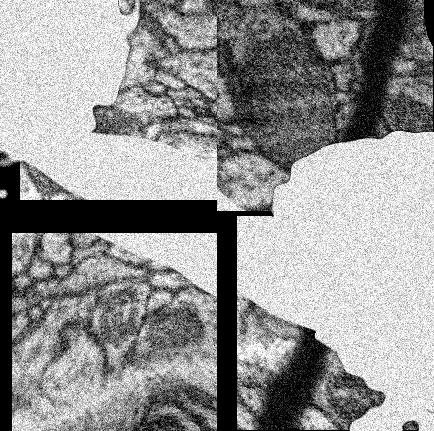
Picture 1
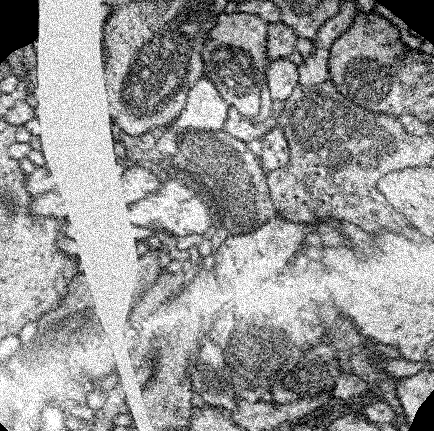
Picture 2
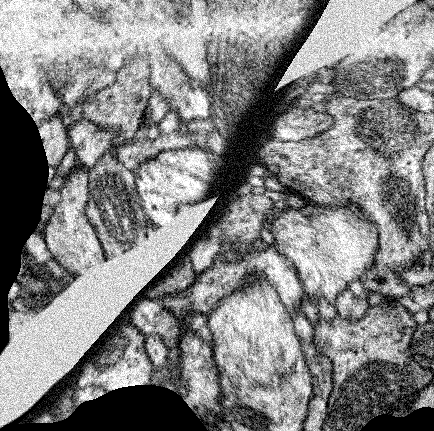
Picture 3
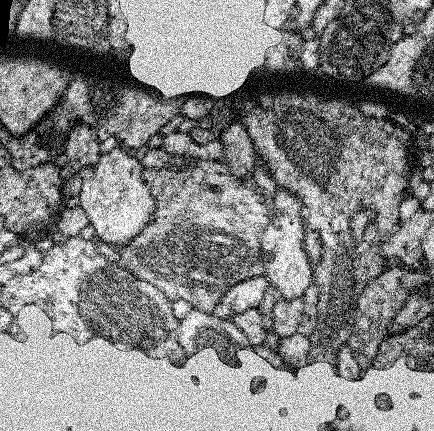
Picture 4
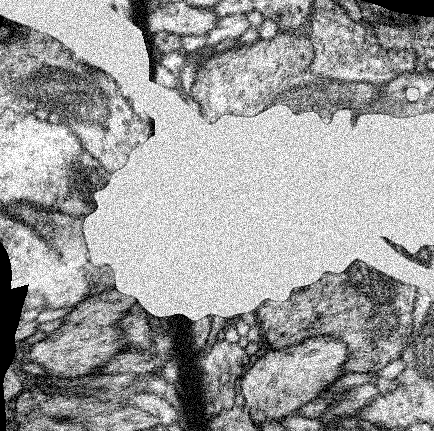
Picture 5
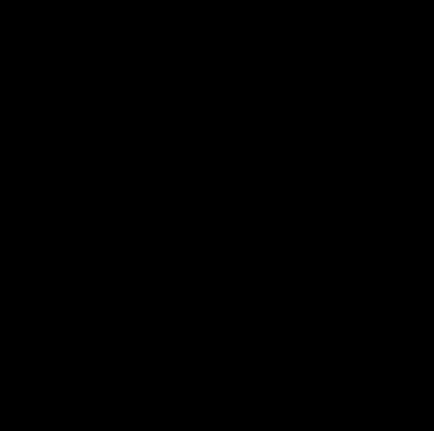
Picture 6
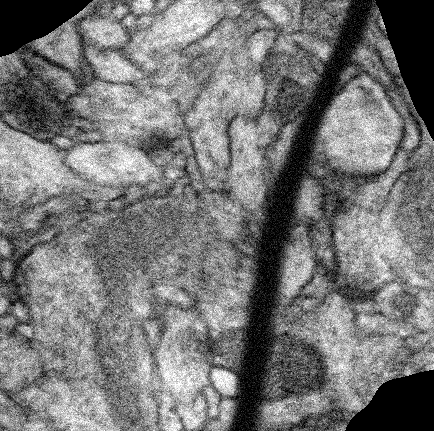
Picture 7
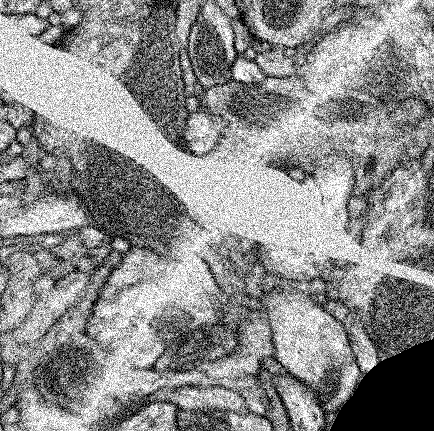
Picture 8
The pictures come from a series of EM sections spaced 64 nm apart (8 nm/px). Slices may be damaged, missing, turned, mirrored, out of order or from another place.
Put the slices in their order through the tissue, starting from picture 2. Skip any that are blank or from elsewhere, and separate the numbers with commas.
2, 1, 8, 3, 5, 7, 4

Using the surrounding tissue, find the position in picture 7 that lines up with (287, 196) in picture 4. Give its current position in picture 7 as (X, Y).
(167, 276)

